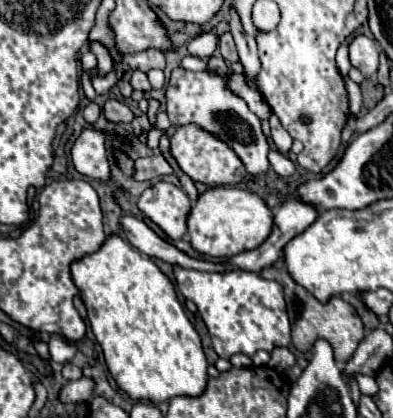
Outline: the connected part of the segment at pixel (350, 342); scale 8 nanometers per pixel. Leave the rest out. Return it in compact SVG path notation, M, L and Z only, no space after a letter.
M264 268L260 272L264 278L272 278L272 280L280 280L284 286L284 294L288 296L288 318L292 322L292 342L300 352L306 352L312 348L312 344L316 342L316 338L324 338L332 344L334 348L334 356L338 362L348 362L354 354L354 350L358 348L364 330L362 330L362 320L356 314L356 310L344 302L340 296L332 296L326 304L320 304L306 288L302 288L300 284L296 284L292 280L292 276L286 270L278 270L278 268Z

